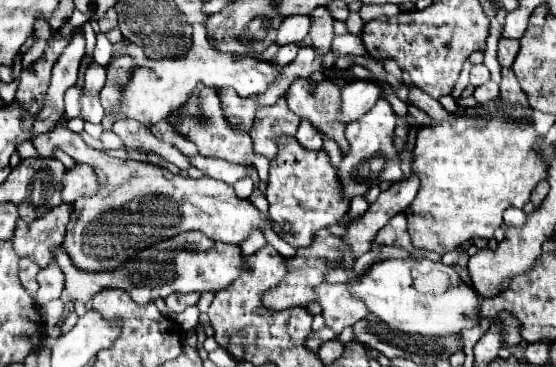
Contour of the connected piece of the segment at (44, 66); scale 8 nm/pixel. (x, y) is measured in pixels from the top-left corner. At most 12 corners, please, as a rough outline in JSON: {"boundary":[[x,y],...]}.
{"boundary":[[50,38],[44,56],[22,70],[16,102],[40,112],[50,70],[68,38]]}

